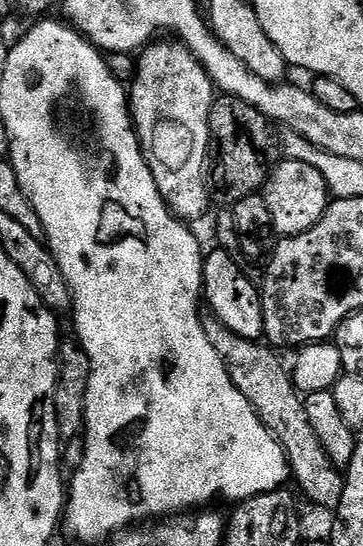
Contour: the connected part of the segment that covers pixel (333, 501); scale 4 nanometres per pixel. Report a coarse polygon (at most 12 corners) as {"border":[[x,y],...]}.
{"border":[[203,317],[232,384],[312,506],[346,487],[279,351]]}

